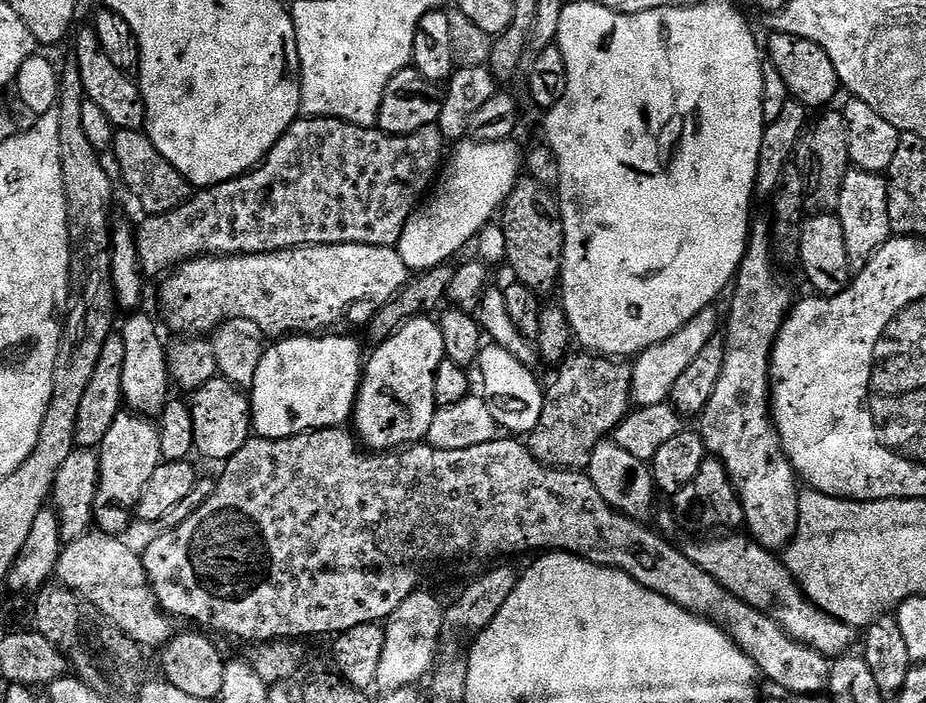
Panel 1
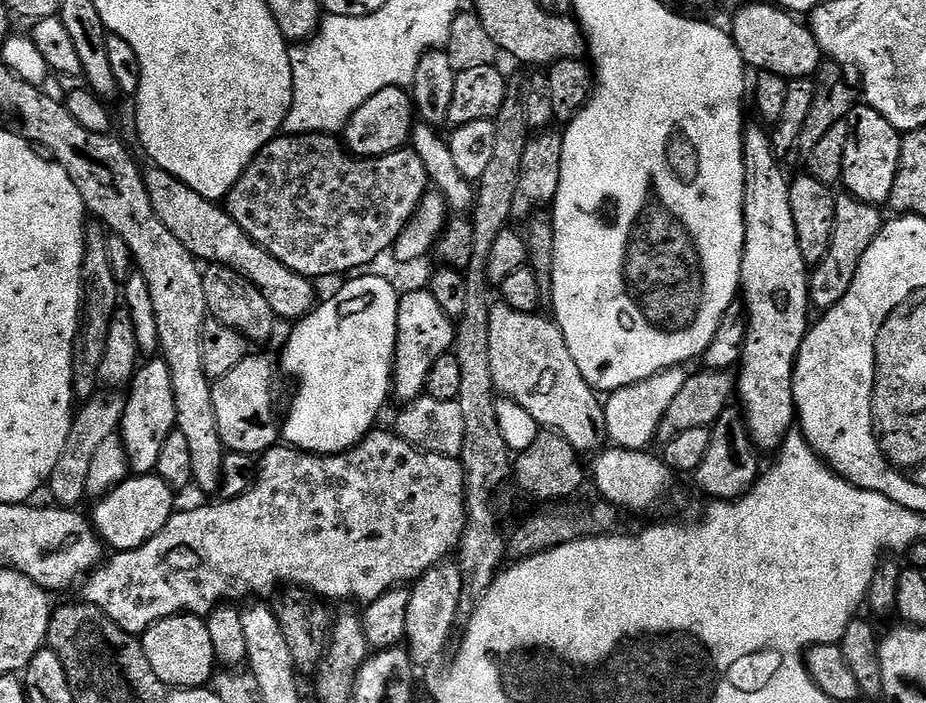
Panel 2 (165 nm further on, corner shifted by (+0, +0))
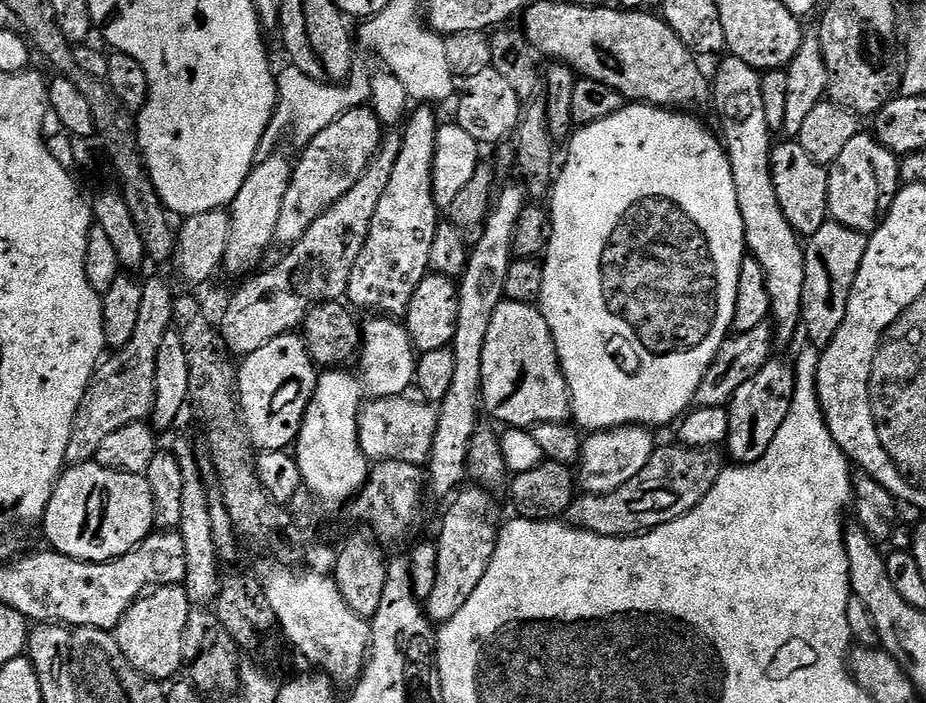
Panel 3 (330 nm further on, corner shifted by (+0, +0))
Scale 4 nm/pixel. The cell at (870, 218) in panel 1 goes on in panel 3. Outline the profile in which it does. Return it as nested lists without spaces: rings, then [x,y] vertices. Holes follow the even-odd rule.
[[[829,219],[822,226],[822,230],[818,230],[818,234],[807,237],[804,244],[804,269],[806,270],[806,278],[802,282],[802,314],[800,315],[800,322],[803,331],[808,331],[808,337],[806,337],[807,343],[812,344],[818,349],[823,350],[824,347],[829,344],[834,336],[838,334],[838,330],[842,326],[842,321],[846,319],[846,306],[850,306],[850,290],[854,290],[854,278],[858,278],[858,270],[862,266],[862,258],[866,258],[866,250],[868,249],[868,236],[858,230],[852,230],[850,226],[844,226],[839,224],[837,220]]]

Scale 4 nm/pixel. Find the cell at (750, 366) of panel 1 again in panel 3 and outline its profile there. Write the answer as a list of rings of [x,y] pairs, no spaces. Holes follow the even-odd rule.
[[[731,54],[725,55],[720,62],[716,77],[713,75],[710,80],[710,96],[714,104],[716,100],[716,112],[720,115],[719,131],[722,133],[724,150],[728,153],[730,170],[734,174],[734,186],[738,190],[744,242],[747,251],[758,258],[762,271],[766,273],[766,288],[770,290],[772,307],[770,320],[774,325],[775,339],[788,344],[795,338],[796,331],[799,333],[802,328],[802,282],[806,278],[804,244],[790,222],[786,222],[782,206],[778,206],[778,190],[774,190],[772,177],[774,134],[766,122],[761,73],[754,66],[742,62],[742,58]]]

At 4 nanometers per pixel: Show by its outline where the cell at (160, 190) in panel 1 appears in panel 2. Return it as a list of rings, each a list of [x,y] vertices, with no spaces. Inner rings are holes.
[[[155,166],[149,169],[144,172],[144,185],[146,194],[150,194],[154,214],[158,214],[170,234],[182,242],[197,261],[234,269],[240,276],[246,277],[264,295],[266,302],[270,302],[273,317],[280,319],[281,316],[284,320],[295,322],[312,311],[318,297],[312,289],[311,279],[288,269],[255,244],[219,203],[202,198],[166,170]]]

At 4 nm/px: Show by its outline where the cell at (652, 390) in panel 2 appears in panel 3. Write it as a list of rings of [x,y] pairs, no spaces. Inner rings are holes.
[[[626,424],[623,428],[605,428],[593,431],[593,436],[585,435],[582,440],[582,459],[578,464],[579,487],[584,492],[606,494],[618,490],[618,486],[626,486],[626,482],[637,476],[646,462],[650,462],[652,453],[658,447],[658,441],[648,432],[651,431],[647,427]]]

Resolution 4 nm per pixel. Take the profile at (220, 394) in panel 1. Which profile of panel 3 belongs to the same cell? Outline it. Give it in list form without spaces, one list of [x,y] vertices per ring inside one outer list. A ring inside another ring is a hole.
[[[295,331],[272,338],[239,361],[236,391],[240,393],[240,414],[252,443],[260,452],[288,450],[295,445],[319,380],[320,372],[308,349],[308,341]]]

